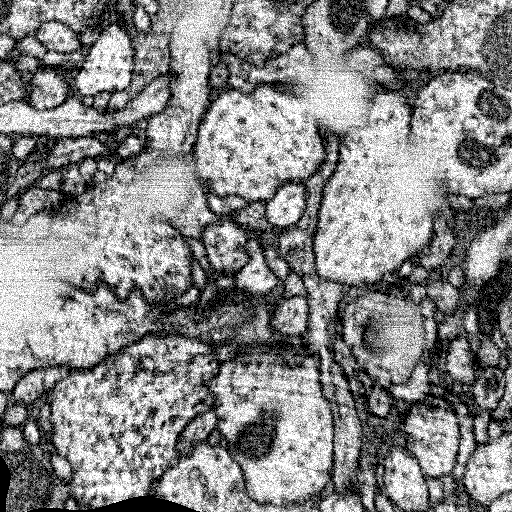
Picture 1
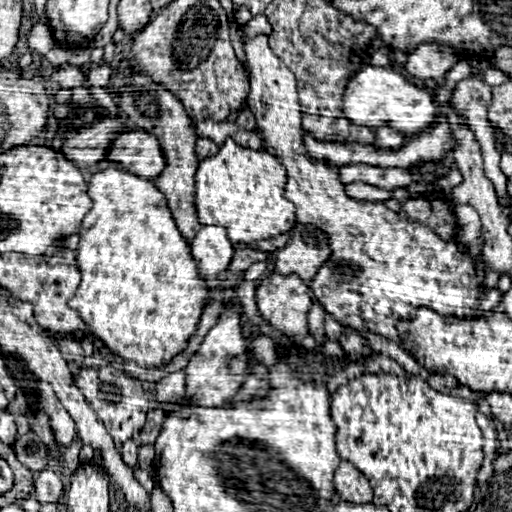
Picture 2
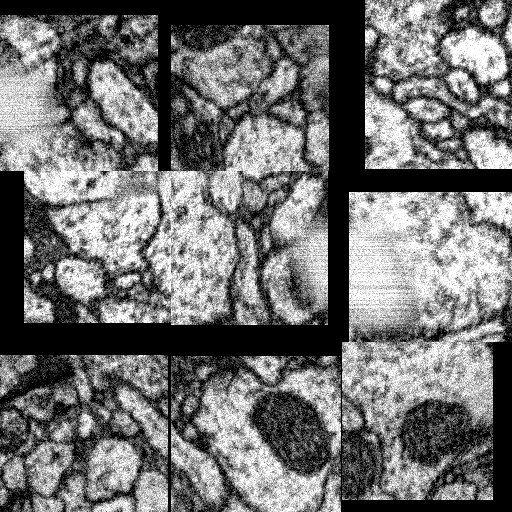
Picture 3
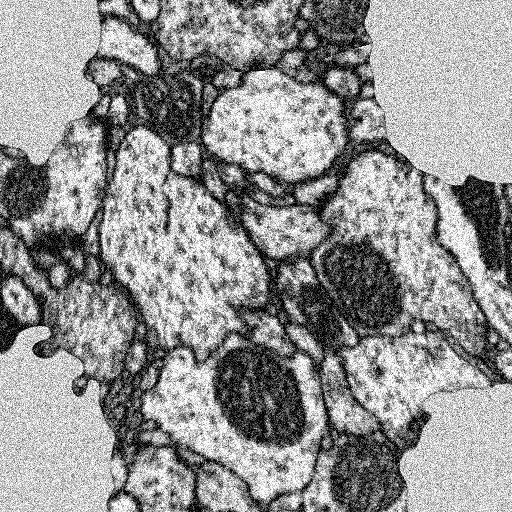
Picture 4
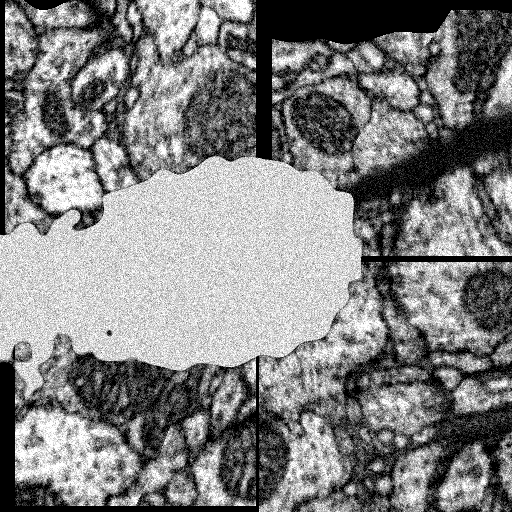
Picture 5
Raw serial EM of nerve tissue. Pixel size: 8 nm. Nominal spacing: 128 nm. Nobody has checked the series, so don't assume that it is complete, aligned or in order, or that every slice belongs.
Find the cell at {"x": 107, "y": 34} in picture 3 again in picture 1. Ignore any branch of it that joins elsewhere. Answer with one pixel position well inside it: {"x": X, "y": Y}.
{"x": 376, "y": 2}

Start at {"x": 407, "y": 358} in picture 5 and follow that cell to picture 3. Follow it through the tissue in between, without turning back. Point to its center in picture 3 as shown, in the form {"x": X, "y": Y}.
{"x": 138, "y": 293}

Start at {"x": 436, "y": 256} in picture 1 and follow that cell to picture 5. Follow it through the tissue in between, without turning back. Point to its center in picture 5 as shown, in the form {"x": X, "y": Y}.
{"x": 466, "y": 292}

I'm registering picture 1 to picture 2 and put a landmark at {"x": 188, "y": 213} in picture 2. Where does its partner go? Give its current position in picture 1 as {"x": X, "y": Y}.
{"x": 318, "y": 163}

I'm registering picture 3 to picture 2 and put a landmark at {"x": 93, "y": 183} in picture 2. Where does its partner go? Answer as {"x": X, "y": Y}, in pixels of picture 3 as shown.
{"x": 127, "y": 162}

